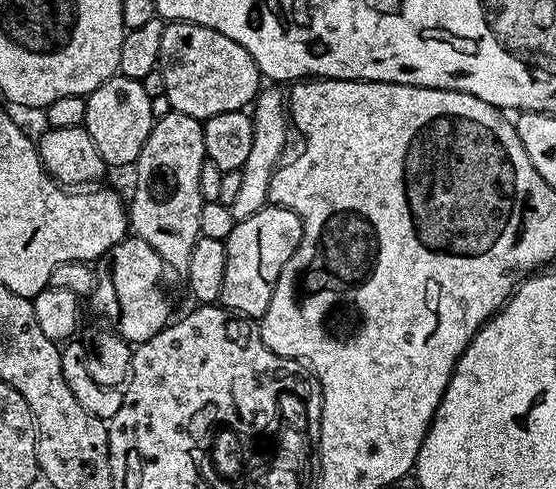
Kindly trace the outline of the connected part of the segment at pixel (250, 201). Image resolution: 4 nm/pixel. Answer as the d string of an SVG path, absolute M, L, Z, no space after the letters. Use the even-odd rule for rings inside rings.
M261 89L251 107L252 123L254 124L254 148L250 148L250 156L246 156L246 164L242 170L242 188L230 207L233 219L248 218L263 210L268 202L268 185L272 172L281 161L280 153L284 150L284 141L290 134L290 122L286 117L286 98L276 90Z

